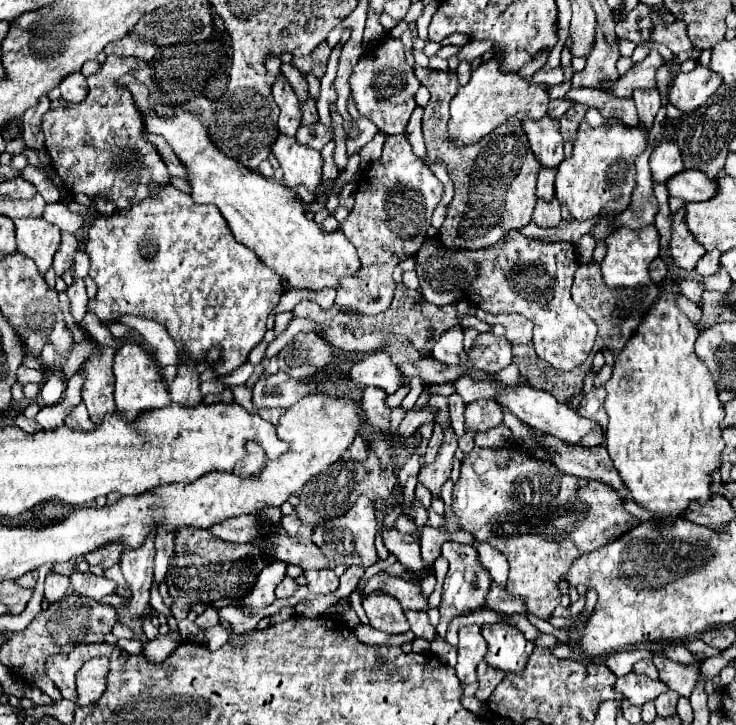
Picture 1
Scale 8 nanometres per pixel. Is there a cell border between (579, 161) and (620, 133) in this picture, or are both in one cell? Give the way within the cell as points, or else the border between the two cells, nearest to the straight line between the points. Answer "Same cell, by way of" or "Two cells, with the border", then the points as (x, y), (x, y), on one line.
Same cell, by way of (579, 158), (586, 156)

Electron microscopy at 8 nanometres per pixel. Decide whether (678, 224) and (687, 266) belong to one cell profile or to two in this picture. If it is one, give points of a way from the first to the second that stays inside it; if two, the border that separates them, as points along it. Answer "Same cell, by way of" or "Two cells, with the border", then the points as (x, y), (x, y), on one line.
Same cell, by way of (689, 259)

